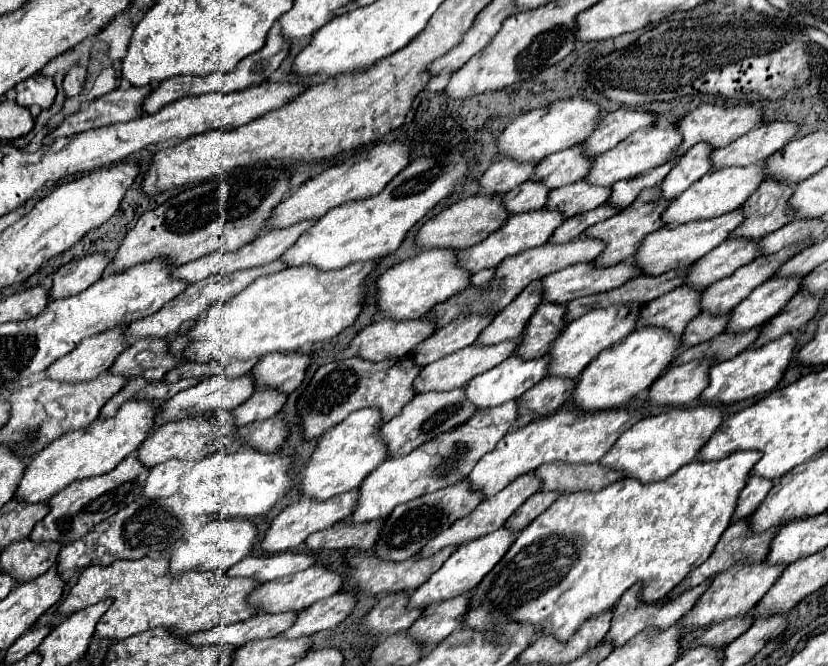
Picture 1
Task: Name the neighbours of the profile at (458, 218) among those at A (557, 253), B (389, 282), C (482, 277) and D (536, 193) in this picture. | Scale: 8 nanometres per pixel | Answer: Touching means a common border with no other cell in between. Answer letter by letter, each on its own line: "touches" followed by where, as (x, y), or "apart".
A: apart
B: touches (440, 247)
C: apart
D: touches (505, 205)

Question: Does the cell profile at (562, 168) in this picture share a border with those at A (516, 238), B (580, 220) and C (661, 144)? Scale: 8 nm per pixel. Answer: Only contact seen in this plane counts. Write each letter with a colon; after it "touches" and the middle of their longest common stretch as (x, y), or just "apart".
A: apart
B: apart
C: touches (590, 168)

